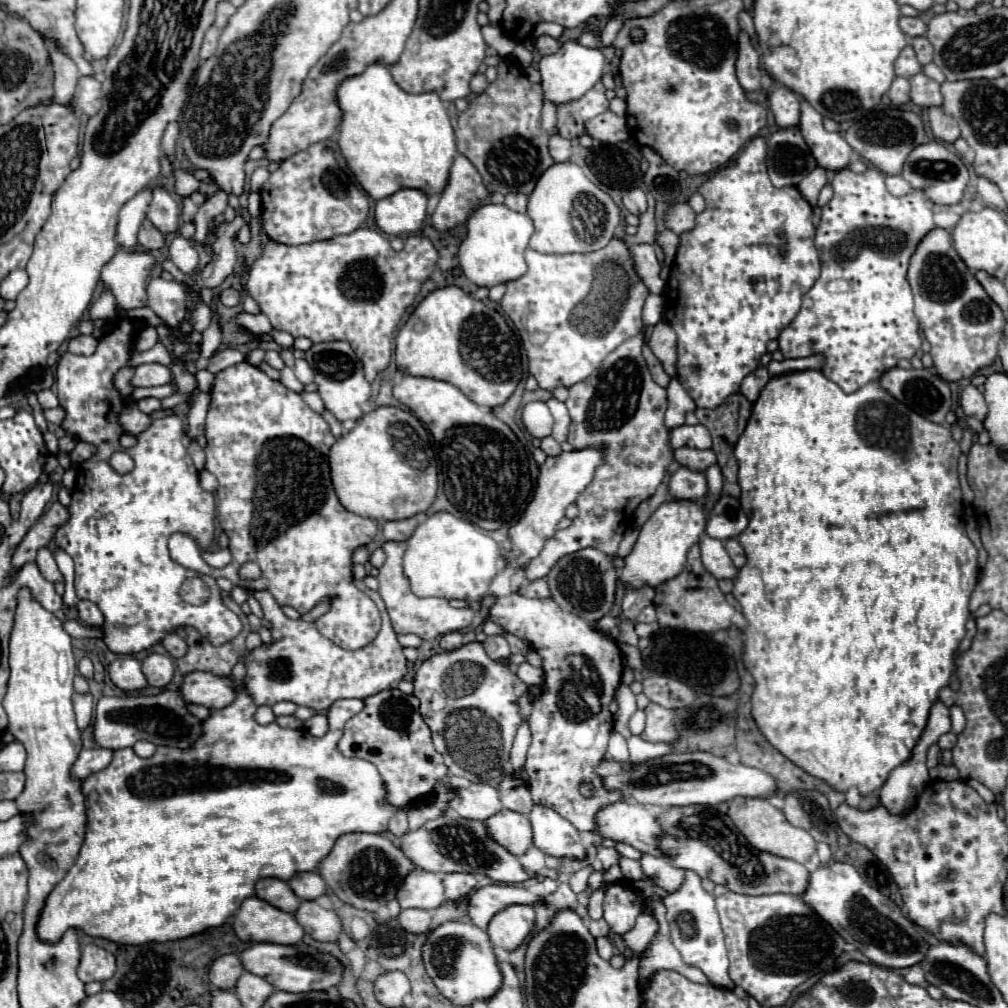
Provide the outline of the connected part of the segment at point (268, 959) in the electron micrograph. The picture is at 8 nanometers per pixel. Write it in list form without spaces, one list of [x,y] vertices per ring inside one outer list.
[[[269,942],[251,944],[239,954],[239,960],[247,972],[265,978],[269,984],[273,984],[275,990],[283,990],[283,992],[327,990],[331,986],[337,986],[341,980],[341,964],[333,956],[321,954],[319,950],[305,944],[297,944],[297,946],[279,946]]]

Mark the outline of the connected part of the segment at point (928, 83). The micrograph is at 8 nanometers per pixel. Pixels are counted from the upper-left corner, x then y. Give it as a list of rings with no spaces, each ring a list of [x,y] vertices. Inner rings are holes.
[[[919,72],[909,82],[911,82],[911,102],[913,104],[923,106],[923,108],[941,106],[943,104],[943,96],[941,96],[939,84],[935,80],[927,78],[923,72]]]

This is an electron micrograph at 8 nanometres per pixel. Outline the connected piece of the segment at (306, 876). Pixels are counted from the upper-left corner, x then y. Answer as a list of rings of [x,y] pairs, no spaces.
[[[299,872],[287,884],[301,900],[315,900],[317,896],[327,892],[325,882],[317,872]]]

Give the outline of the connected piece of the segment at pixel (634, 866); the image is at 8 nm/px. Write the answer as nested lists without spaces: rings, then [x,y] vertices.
[[[621,858],[621,862],[619,862],[619,866],[621,866],[621,870],[623,870],[623,876],[625,878],[629,878],[629,880],[649,880],[651,882],[651,878],[649,876],[645,876],[645,872],[643,872],[643,868],[641,868],[641,864],[637,862],[637,860],[629,860],[629,858]]]

